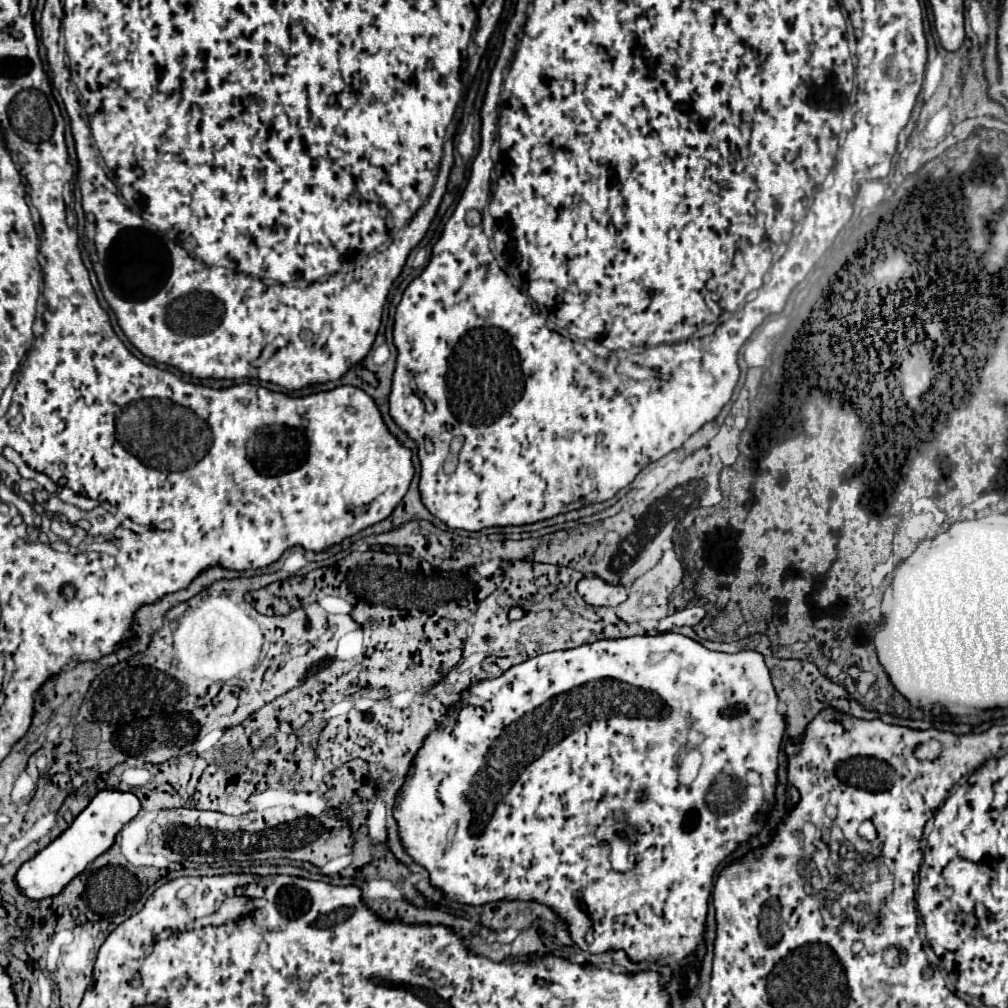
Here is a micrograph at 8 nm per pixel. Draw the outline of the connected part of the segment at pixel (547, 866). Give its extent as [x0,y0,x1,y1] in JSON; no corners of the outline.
[393,632,787,984]

